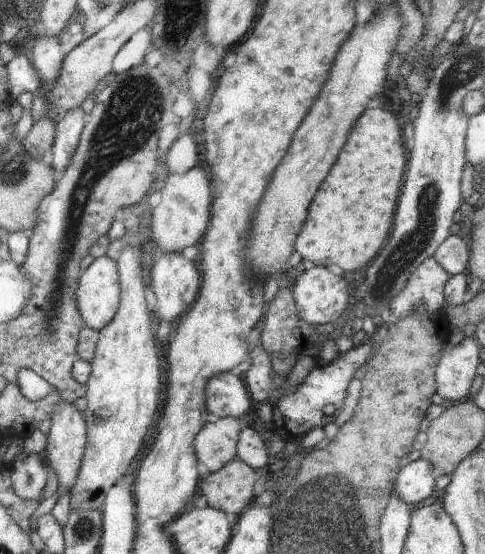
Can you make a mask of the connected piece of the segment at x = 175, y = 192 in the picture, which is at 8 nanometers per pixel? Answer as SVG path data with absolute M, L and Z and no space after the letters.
M198 166L183 174L171 174L164 178L165 186L159 193L161 201L150 211L152 239L165 254L181 253L189 245L199 245L207 231L212 202L209 179Z

